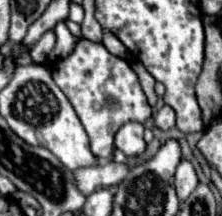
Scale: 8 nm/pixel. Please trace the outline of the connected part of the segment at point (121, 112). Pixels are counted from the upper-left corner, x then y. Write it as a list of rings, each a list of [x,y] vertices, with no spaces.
[[[81,38],[75,50],[67,58],[57,60],[51,70],[53,80],[75,108],[97,158],[109,158],[109,154],[113,154],[113,136],[125,122],[143,124],[151,118],[151,106],[147,104],[137,74],[123,58],[113,56],[101,42]]]

